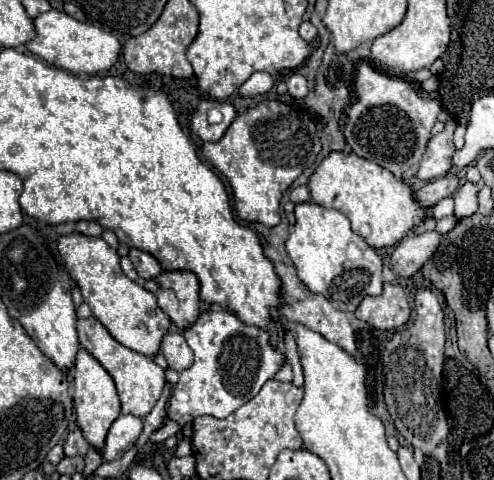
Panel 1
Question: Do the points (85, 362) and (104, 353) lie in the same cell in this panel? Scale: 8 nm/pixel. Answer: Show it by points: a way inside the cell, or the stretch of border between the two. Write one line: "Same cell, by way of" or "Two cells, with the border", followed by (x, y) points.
Two cells, with the border (81, 347), (88, 350), (114, 379), (121, 402), (121, 413)

